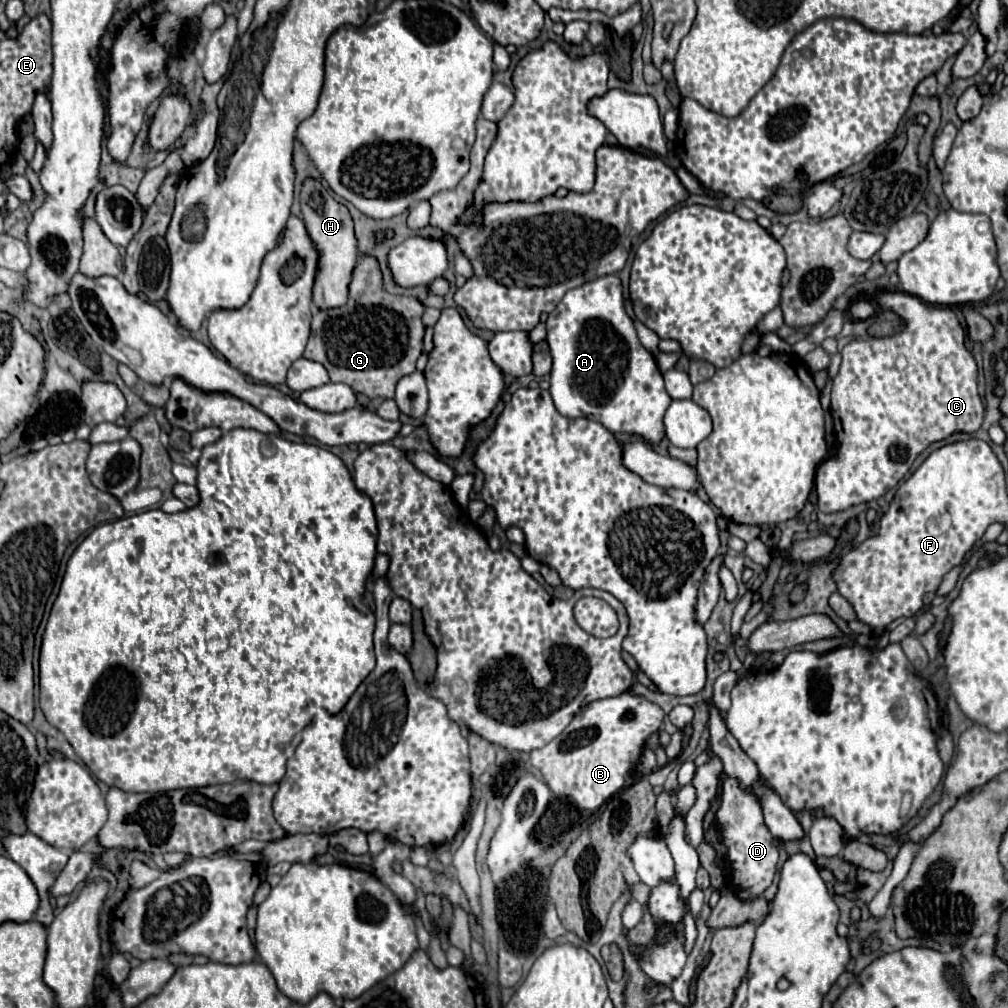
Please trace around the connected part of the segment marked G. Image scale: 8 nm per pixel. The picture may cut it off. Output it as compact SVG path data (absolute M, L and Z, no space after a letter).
M359 253L359 259L349 283L347 303L335 309L313 307L311 337L303 357L321 363L327 369L333 383L339 383L339 381L349 383L355 393L363 393L369 399L377 399L377 397L393 399L397 381L405 375L415 373L415 363L423 353L423 335L425 335L423 311L425 311L425 305L419 299L387 293L383 289L383 275L381 275L379 261L371 253Z

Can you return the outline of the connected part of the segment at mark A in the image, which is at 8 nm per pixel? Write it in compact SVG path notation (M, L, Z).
M603 275L567 291L547 317L547 343L553 357L549 391L561 415L589 417L599 421L611 433L639 435L651 445L659 445L665 439L663 415L673 399L665 391L663 375L653 353L649 353L637 339L635 323L623 307L623 291L617 275Z

